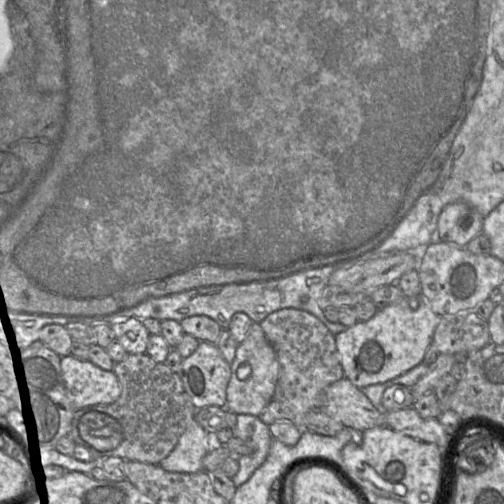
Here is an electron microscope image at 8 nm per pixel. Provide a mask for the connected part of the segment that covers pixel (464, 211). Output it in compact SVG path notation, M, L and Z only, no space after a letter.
M465 202L446 205L437 222L440 242L465 247L479 234L483 234L484 218L474 207Z

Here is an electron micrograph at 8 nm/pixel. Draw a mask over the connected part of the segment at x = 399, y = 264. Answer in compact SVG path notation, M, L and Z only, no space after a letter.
M393 252L390 256L358 262L348 269L335 269L329 286L372 293L377 288L396 284L408 271L417 270L417 252Z

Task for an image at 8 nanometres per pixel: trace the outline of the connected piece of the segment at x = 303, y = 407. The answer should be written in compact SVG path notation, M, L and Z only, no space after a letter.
M294 308L278 310L259 324L280 364L274 395L259 418L267 426L288 421L303 431L304 417L310 411L321 408L327 387L345 377L335 335L313 314Z

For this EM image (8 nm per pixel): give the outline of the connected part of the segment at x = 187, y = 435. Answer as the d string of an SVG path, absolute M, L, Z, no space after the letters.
M194 419L188 425L186 431L180 437L175 448L160 462L160 466L168 472L179 473L196 473L203 471L203 458L215 446L222 446L222 444L215 443L215 433L205 431Z

